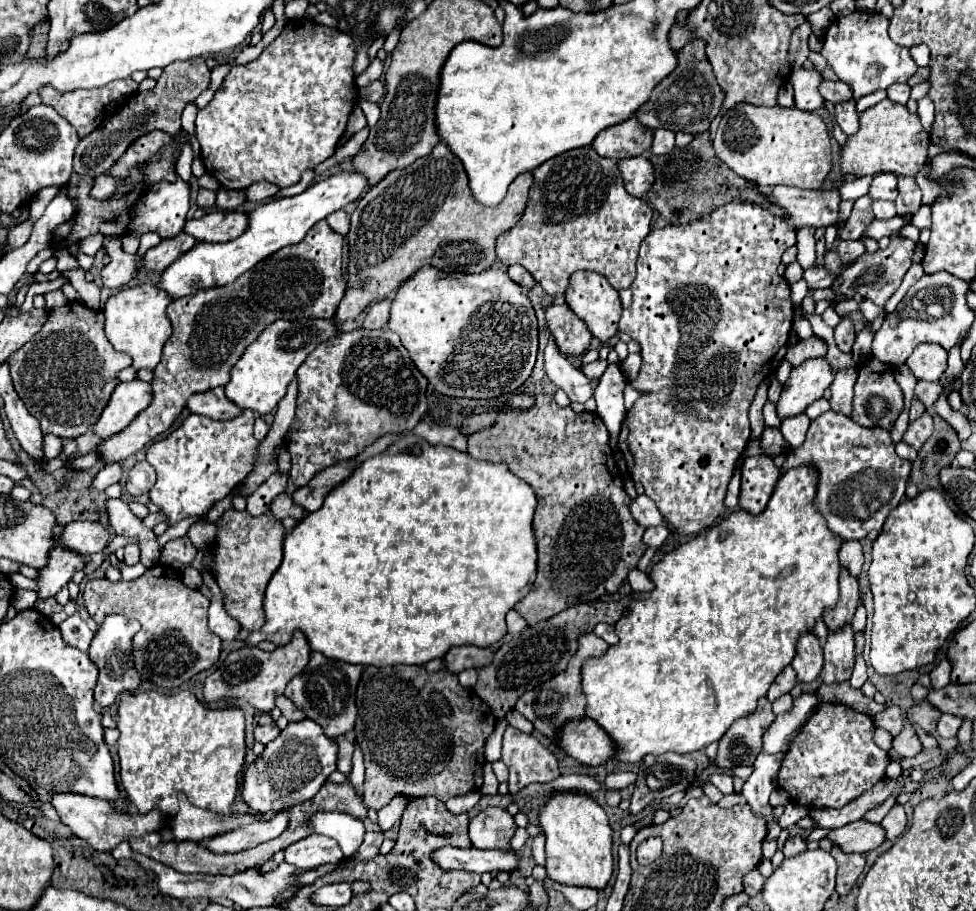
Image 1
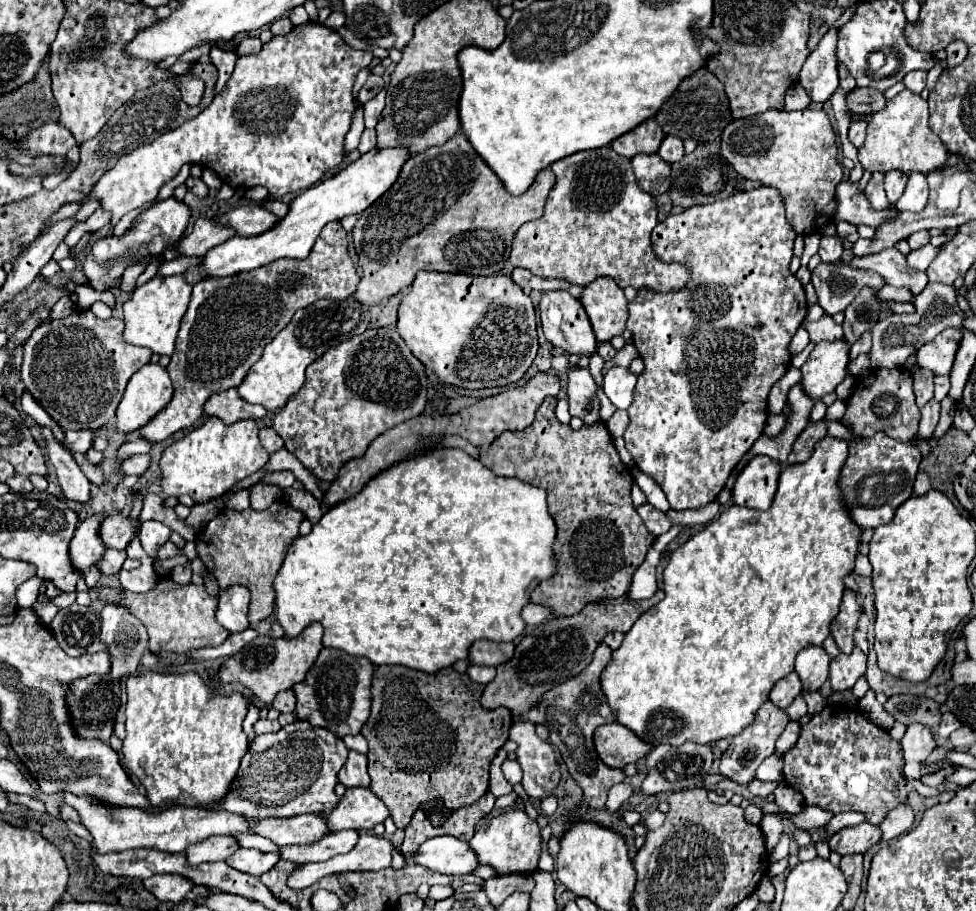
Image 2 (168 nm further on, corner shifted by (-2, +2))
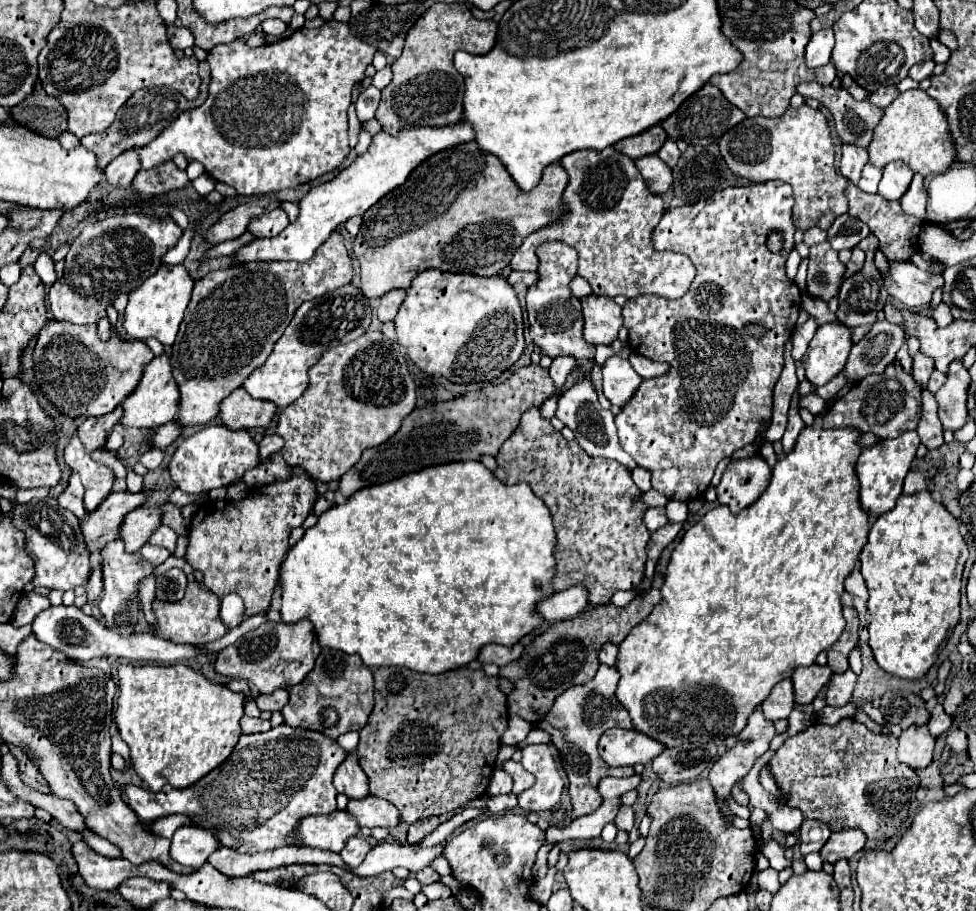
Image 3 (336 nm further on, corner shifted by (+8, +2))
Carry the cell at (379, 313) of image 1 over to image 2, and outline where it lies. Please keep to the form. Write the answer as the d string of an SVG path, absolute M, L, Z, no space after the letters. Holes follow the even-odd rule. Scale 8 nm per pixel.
M399 292L399 294L391 296L391 298L385 302L385 306L383 306L381 314L379 314L379 320L377 320L379 326L393 326L393 324L395 324L395 320L397 320L397 306L399 306L399 302L401 302L401 296L403 296L403 294Z

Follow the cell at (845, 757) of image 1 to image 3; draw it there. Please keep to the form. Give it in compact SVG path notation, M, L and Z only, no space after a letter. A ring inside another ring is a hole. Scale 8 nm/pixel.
M843 718L835 726L811 724L807 730L787 738L769 762L769 772L783 792L787 806L799 808L805 818L825 822L833 832L845 828L859 828L869 840L895 838L903 822L909 818L909 804L919 790L919 776L897 760L897 738L893 734L877 734L855 718Z

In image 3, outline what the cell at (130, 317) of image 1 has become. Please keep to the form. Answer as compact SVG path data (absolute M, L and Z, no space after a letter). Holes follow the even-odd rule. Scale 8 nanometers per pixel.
M161 264L155 276L147 278L139 290L133 290L129 294L129 304L125 310L123 318L123 328L129 338L133 340L143 340L143 338L157 338L161 344L171 346L175 342L175 336L179 332L179 324L183 320L183 312L191 300L191 290L193 290L195 280L191 274L185 270L183 264L169 266Z

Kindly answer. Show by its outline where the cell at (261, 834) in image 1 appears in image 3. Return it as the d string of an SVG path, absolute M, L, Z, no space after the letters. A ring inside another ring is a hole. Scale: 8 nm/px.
M181 826L175 830L171 838L171 858L183 866L197 866L201 868L209 854L219 848L219 842L213 834L197 828L197 826Z

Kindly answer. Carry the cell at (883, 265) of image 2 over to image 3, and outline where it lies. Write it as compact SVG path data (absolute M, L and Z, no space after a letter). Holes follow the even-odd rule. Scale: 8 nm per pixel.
M889 262L889 274L883 274L889 294L909 310L929 308L931 296L943 286L939 274L919 270L911 262Z

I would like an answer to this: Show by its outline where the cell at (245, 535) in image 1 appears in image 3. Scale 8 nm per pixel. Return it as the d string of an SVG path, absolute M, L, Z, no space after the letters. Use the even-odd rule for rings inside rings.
M299 466L291 468L291 476L283 482L253 488L237 502L237 508L227 500L209 500L201 504L191 518L185 560L203 572L203 584L219 598L235 592L245 602L245 616L259 614L269 608L279 582L279 568L289 550L289 534L303 524L315 500L317 486Z

